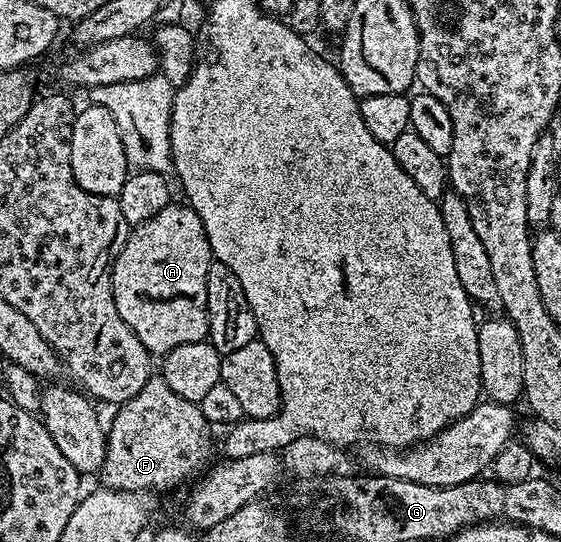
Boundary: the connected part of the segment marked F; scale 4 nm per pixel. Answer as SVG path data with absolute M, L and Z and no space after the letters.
M152 376L127 402L118 407L107 431L107 458L102 485L115 490L162 492L187 482L211 458L211 430L199 403L177 396L162 376Z

